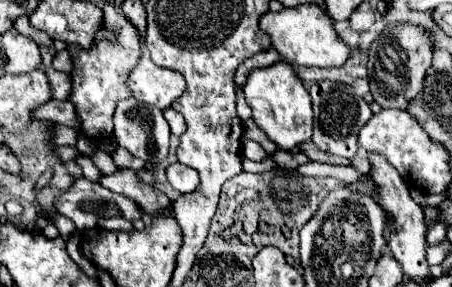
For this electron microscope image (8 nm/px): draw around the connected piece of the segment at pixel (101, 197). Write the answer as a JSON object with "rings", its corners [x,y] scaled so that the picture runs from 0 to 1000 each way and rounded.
{"rings":[[[190,620],[164,627],[119,718],[137,753],[155,760],[177,808],[208,794],[217,760],[274,753],[288,774],[314,767],[314,732],[292,690],[252,676]]]}

